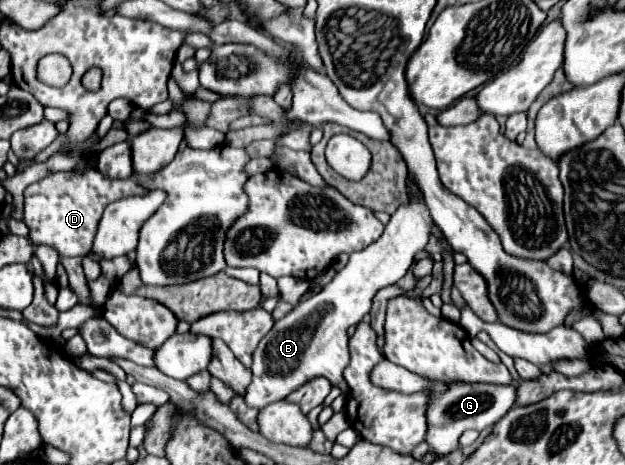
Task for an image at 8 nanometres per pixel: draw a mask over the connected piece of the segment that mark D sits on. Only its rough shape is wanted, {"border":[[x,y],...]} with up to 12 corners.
{"border":[[94,168],[24,190],[34,246],[86,256],[104,208],[144,194]]}

